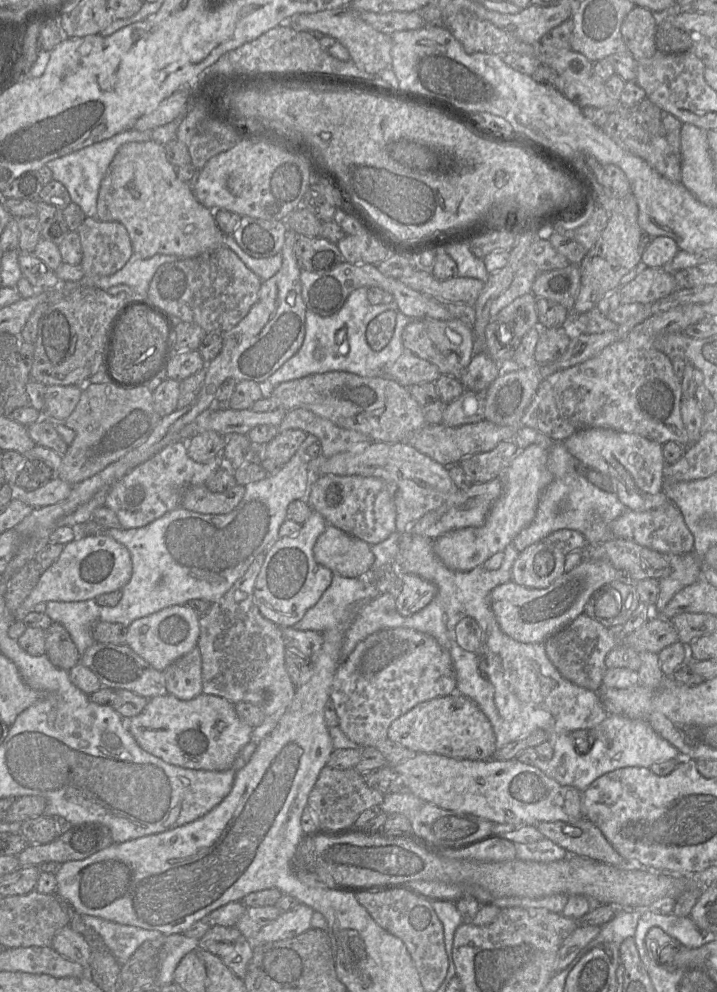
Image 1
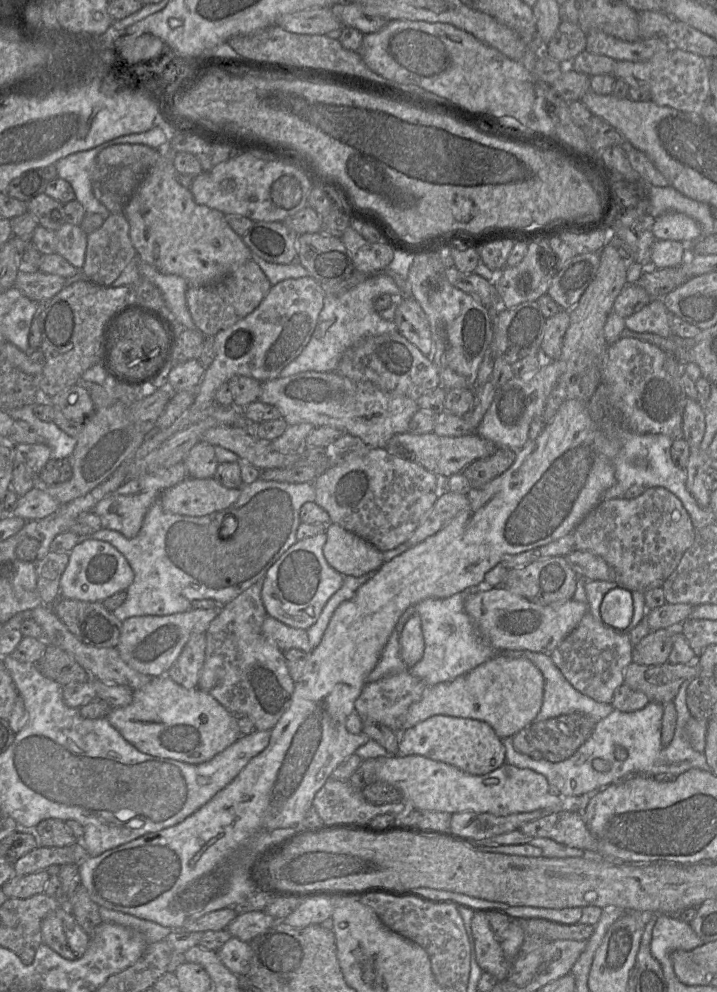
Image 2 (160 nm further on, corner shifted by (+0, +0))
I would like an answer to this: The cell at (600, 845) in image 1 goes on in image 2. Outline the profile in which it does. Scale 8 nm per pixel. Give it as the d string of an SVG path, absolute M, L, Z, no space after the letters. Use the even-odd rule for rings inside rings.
M580 811L549 812L540 819L523 824L519 830L532 838L550 838L570 847L598 853L597 840L588 829Z

